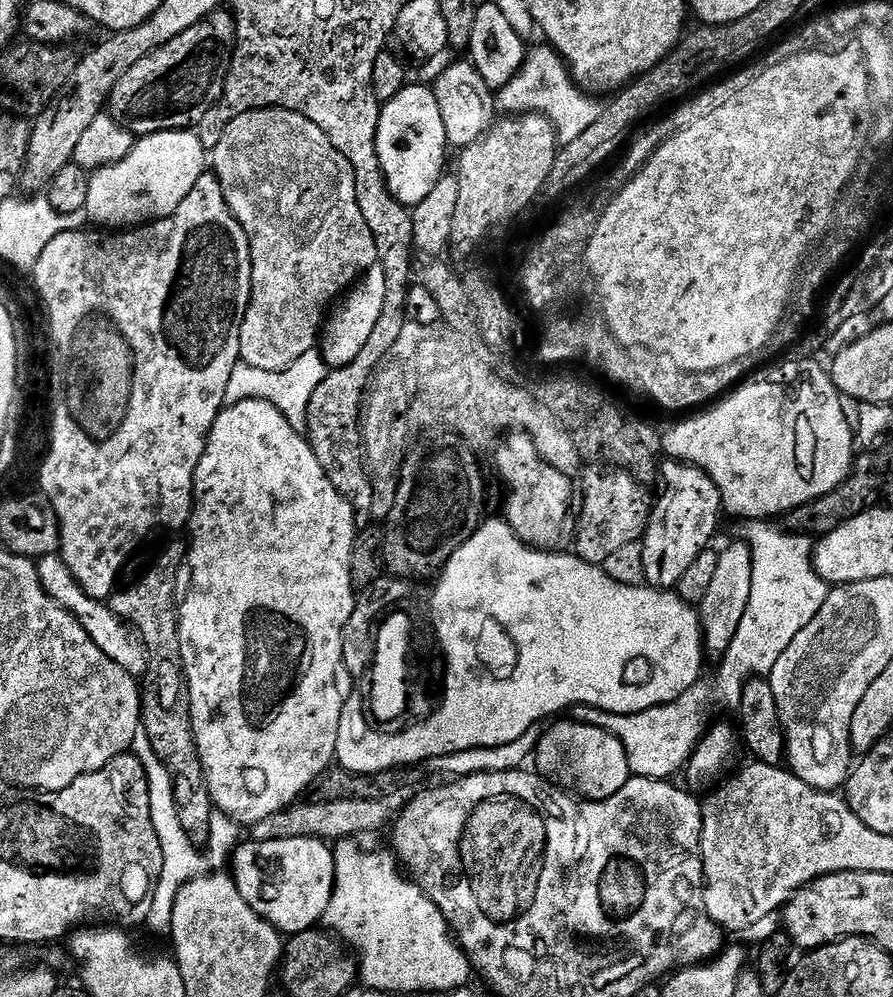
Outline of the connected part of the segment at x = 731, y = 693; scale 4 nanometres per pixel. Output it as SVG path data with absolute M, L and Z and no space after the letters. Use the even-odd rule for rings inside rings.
M760 522L749 536L747 543L752 550L753 585L750 602L737 634L729 648L722 653L722 659L714 680L704 684L699 680L695 686L675 699L674 703L655 707L636 715L620 716L600 709L589 711L587 723L604 729L617 737L626 752L625 765L637 779L671 779L686 766L696 745L705 734L714 708L739 707L743 703L746 685L753 679L764 678L782 658L786 646L814 622L818 610L824 605L825 585L816 575L813 565L808 565L812 556L813 541L806 536L779 532L768 522Z

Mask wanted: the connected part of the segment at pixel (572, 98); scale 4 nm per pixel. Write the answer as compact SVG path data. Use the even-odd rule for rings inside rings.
M536 44L531 48L540 54L528 54L522 68L507 83L506 87L501 89L500 94L514 102L524 103L523 111L525 113L548 117L555 122L557 135L563 143L564 141L569 144L575 143L576 133L584 133L598 120L602 106L595 101L597 100L595 97L588 95L576 86L565 61L562 60L558 52L550 58L551 52L554 51L553 47L546 44ZM538 60L542 60L542 62L538 62ZM566 107L570 118L564 114L563 108Z

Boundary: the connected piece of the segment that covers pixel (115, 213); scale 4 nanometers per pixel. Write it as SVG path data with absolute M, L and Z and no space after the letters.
M192 130L161 131L133 143L130 154L117 164L90 176L89 193L83 211L104 230L135 230L165 220L201 183L206 156L200 153L200 140Z

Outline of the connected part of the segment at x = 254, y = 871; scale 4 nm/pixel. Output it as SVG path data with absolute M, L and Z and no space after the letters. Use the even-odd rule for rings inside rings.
M294 836L286 840L241 843L230 860L230 868L236 871L236 888L240 896L261 916L276 928L288 932L289 937L315 929L327 910L336 883L333 849L325 841Z

